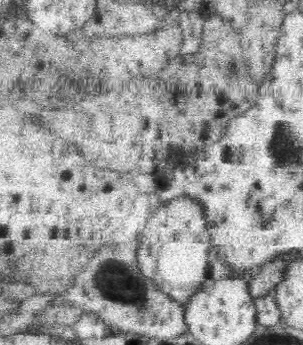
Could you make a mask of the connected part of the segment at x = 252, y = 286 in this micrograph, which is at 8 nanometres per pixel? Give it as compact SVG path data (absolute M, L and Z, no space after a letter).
M280 257L273 262L261 265L252 273L252 276L246 281L253 299L273 294L277 284L281 282L284 275L285 265L284 257Z

